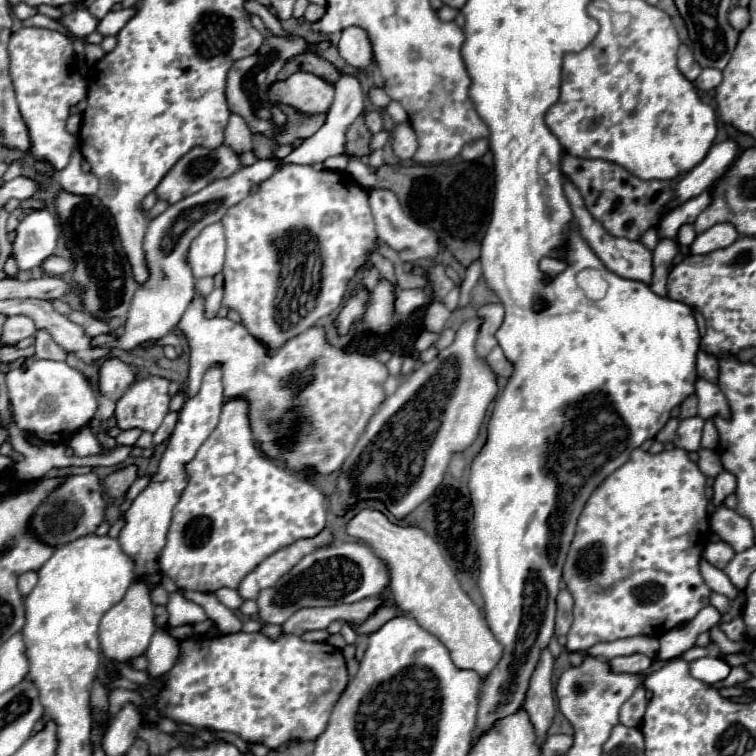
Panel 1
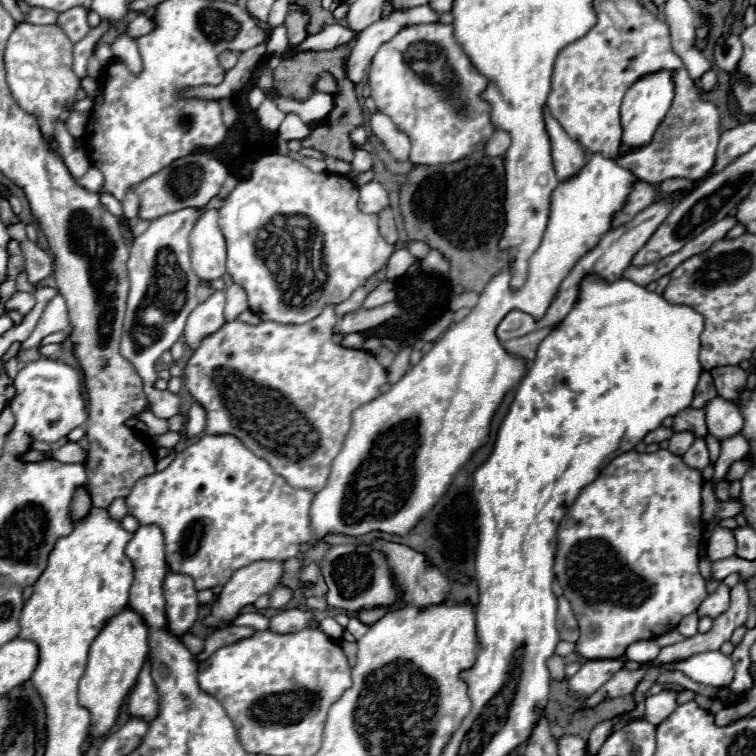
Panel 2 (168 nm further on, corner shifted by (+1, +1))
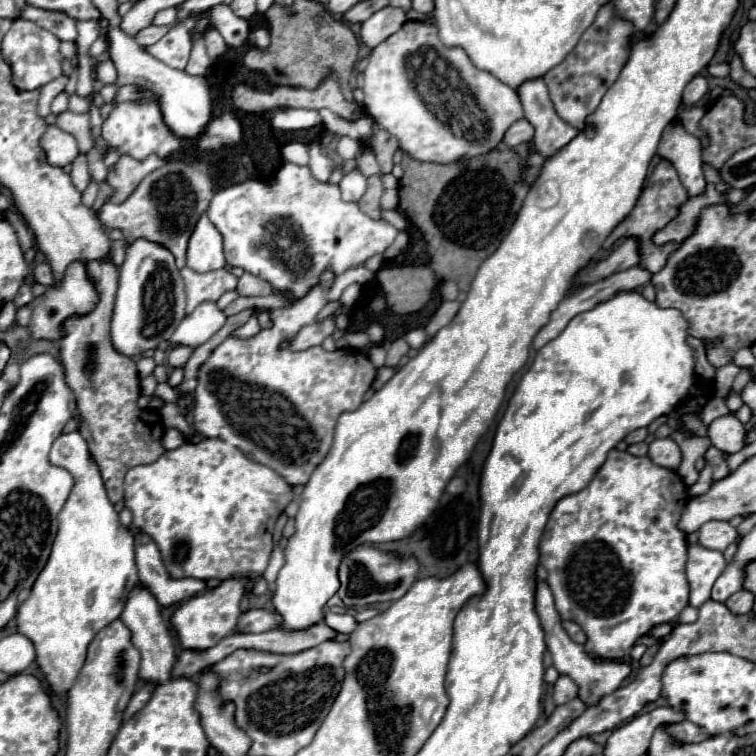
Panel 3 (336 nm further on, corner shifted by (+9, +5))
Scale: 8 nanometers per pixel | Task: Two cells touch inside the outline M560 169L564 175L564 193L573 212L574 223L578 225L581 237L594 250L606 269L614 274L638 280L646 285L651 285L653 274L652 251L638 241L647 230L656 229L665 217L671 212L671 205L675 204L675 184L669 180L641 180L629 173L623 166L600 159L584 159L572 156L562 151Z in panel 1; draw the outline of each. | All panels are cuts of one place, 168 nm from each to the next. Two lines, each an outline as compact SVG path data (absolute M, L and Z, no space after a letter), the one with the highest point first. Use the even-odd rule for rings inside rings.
M562 151L560 159L560 169L564 179L577 188L580 196L583 197L585 206L591 216L601 222L608 234L616 237L627 238L638 241L647 230L656 229L665 217L671 212L671 205L675 204L676 191L675 184L669 180L641 180L637 176L629 173L623 166L618 166L613 162L600 159L584 159L572 156L566 151Z
M564 179L564 193L571 206L574 223L578 225L581 237L585 238L585 241L591 246L592 250L594 250L594 254L605 264L606 269L622 276L622 278L638 280L646 285L651 285L654 269L652 251L645 247L642 242L608 234L601 222L595 220L595 218L591 216L591 213L588 212L583 197L580 196L577 188L573 186L570 180Z

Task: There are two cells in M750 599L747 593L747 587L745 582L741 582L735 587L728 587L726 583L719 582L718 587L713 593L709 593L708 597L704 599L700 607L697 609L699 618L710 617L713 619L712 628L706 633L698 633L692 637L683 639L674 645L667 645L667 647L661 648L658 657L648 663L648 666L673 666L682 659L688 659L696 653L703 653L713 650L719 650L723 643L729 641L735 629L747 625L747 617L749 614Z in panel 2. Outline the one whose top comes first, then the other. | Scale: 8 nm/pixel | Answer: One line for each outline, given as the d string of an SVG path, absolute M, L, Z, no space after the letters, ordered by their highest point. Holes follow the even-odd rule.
M745 582L731 588L731 602L728 610L713 620L712 628L706 633L698 633L683 639L674 645L661 648L658 657L648 666L673 666L682 659L688 659L696 653L719 650L729 641L735 629L747 625L750 599Z
M719 582L717 589L713 593L709 593L708 597L701 603L697 609L697 614L699 618L706 616L714 620L728 610L730 602L731 588L726 583Z

